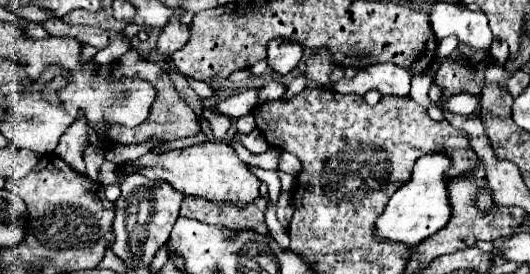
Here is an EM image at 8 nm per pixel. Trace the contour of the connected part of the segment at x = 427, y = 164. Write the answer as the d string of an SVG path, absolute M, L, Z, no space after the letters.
M429 153L415 161L413 175L407 181L407 185L399 187L393 197L389 199L383 215L375 223L375 231L379 237L389 241L401 241L411 247L419 245L439 229L447 225L451 219L451 203L447 199L447 169L451 167L451 157L445 153Z

